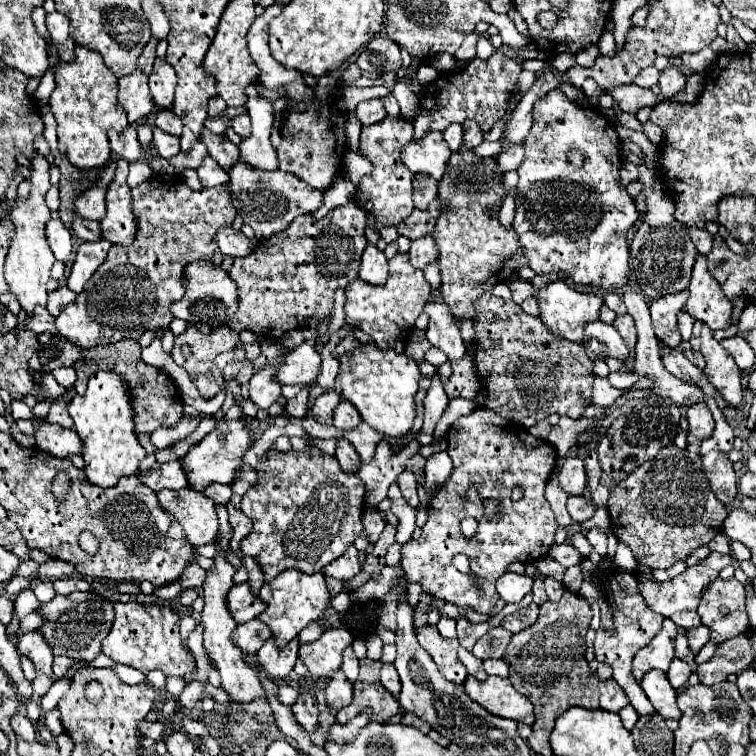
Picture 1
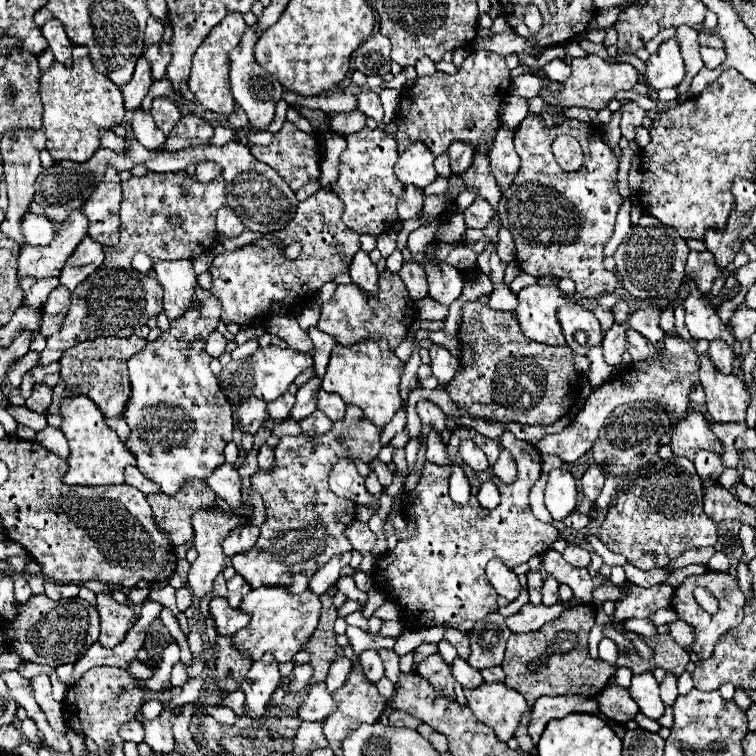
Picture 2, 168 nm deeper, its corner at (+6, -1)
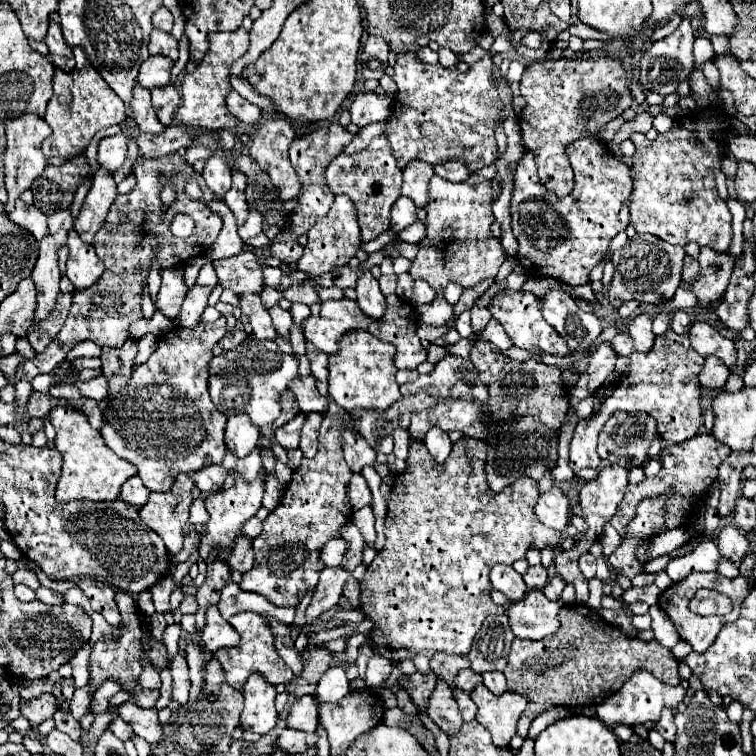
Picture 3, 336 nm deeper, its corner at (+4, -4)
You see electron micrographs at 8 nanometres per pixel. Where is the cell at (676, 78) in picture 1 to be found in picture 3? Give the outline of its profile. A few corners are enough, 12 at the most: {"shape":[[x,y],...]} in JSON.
{"shape":[[690,19],[640,61],[648,91],[670,95],[694,69]]}

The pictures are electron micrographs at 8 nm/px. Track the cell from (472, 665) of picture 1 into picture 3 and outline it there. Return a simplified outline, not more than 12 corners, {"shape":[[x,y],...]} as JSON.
{"shape":[[462,669],[456,675],[456,685],[472,691],[482,683],[482,677],[472,669]]}

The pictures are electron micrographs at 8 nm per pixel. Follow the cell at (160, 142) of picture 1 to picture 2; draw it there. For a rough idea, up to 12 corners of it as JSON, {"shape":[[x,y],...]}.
{"shape":[[146,110],[131,121],[136,140],[148,150],[160,150],[166,134]]}

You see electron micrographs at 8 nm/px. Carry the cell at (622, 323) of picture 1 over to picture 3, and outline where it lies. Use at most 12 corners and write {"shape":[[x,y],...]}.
{"shape":[[602,343],[590,357],[588,391],[594,393],[616,365],[616,351]]}

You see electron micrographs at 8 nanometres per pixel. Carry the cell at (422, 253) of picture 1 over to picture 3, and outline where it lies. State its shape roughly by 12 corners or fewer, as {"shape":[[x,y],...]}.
{"shape":[[422,279],[414,281],[412,303],[432,303],[436,291]]}

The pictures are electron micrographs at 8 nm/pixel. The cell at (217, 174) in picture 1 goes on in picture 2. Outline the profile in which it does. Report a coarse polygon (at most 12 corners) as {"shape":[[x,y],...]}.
{"shape":[[202,162],[196,168],[200,182],[210,182],[222,174],[214,162]]}

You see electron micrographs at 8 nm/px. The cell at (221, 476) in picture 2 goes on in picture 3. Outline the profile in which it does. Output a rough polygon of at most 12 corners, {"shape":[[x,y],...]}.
{"shape":[[208,465],[192,473],[202,491],[222,487],[228,471],[222,465]]}

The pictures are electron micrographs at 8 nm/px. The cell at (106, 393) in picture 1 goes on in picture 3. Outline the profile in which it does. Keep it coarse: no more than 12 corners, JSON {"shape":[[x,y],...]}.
{"shape":[[54,407],[60,503],[118,499],[136,467],[84,411]]}

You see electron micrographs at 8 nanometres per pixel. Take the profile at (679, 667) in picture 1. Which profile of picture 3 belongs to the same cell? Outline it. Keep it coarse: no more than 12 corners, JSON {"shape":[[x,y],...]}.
{"shape":[[672,707],[662,709],[658,731],[666,741],[674,741],[676,727]]}

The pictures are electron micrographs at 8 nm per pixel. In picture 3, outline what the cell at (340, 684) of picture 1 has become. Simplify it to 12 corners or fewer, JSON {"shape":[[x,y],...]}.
{"shape":[[300,697],[286,717],[290,729],[314,733],[318,701]]}

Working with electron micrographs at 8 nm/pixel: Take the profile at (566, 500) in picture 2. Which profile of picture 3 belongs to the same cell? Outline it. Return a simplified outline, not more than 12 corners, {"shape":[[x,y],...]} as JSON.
{"shape":[[558,485],[540,495],[534,513],[546,527],[564,531],[570,499]]}

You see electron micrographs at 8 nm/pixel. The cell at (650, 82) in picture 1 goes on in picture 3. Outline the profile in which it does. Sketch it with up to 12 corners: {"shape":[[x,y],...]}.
{"shape":[[608,57],[530,63],[524,147],[558,197],[574,187],[564,147],[632,105]]}

